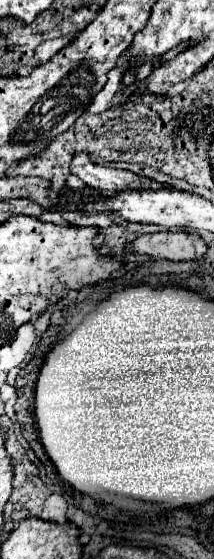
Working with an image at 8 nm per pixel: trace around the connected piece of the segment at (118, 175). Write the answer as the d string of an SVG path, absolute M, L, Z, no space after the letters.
M80 152L72 158L70 172L76 174L78 178L84 180L86 186L98 188L108 192L110 196L122 192L122 190L150 190L150 188L164 188L162 184L156 184L154 180L146 176L138 176L128 170L118 170L118 168L108 168L108 166L98 166L92 164L86 152Z

